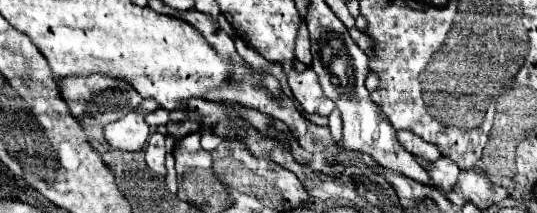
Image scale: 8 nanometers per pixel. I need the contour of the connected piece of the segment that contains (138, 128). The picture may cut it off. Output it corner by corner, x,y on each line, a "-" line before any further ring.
146,99
132,115
124,115
118,121
104,127
104,139
112,149
118,151
140,151
150,135
150,127
144,121
144,115
158,109
160,105
154,99

